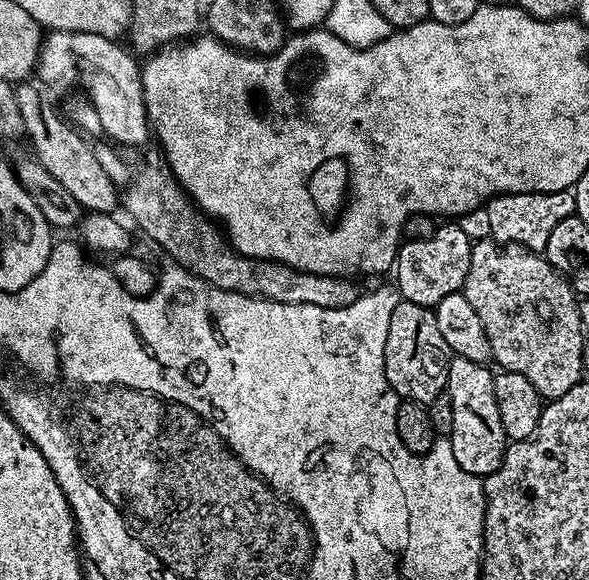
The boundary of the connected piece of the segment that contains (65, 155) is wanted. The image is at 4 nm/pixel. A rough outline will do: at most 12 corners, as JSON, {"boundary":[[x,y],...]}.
{"boundary":[[39,79],[16,86],[31,152],[89,213],[119,186]]}

